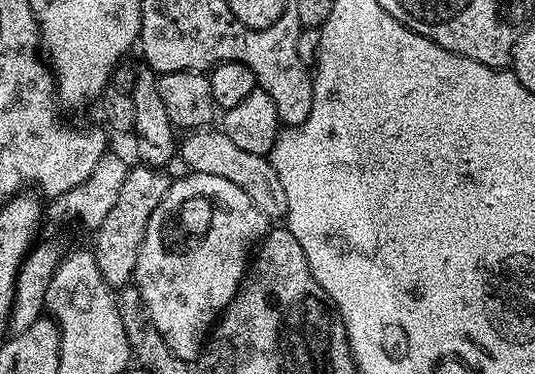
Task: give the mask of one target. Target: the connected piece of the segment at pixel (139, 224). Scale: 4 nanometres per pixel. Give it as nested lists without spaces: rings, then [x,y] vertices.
[[[148,165],[130,166],[123,181],[123,189],[119,189],[119,198],[115,200],[115,206],[111,208],[111,213],[107,213],[103,225],[95,229],[94,235],[97,236],[93,239],[91,250],[101,270],[101,276],[110,288],[120,289],[133,278],[147,221],[151,221],[151,213],[159,209],[159,201],[163,201],[163,197],[169,191],[171,179],[170,176],[165,176],[165,173],[164,170]]]

